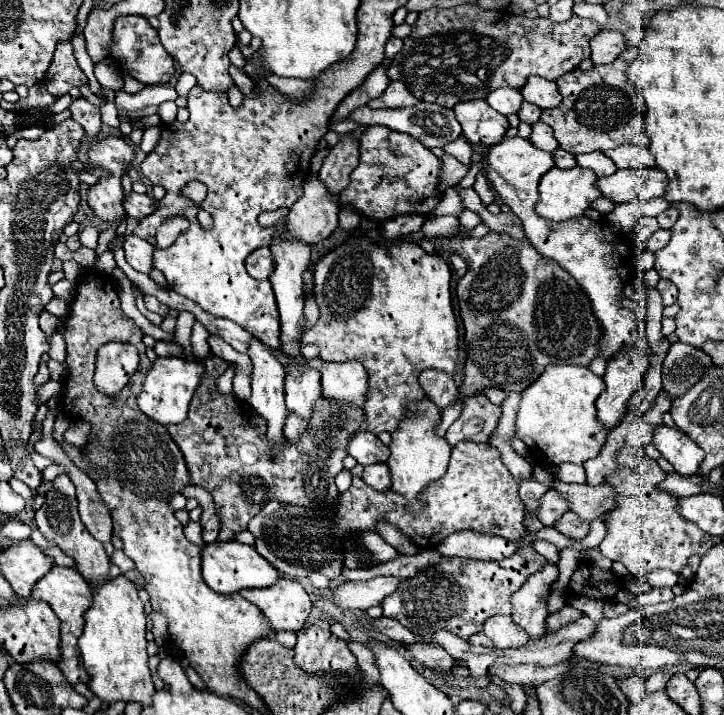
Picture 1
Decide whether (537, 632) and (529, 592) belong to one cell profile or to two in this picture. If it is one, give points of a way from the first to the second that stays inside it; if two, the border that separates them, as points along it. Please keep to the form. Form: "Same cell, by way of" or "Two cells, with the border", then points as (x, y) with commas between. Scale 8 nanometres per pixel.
Same cell, by way of (537, 614), (537, 605)

